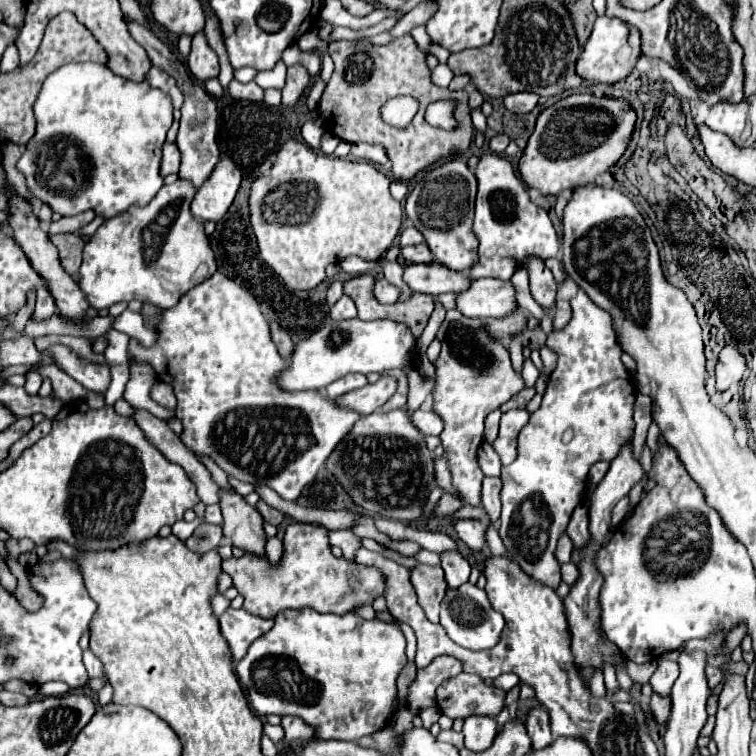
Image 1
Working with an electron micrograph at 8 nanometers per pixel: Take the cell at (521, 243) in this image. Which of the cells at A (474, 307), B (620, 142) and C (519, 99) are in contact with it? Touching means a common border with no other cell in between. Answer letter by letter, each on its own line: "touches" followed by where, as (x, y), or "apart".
A: touches (489, 277)
B: touches (522, 182)
C: apart

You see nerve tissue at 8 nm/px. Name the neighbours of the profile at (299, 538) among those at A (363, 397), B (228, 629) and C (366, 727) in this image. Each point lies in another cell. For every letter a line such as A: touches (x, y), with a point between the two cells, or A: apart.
A: apart
B: touches (257, 615)
C: touches (313, 610)

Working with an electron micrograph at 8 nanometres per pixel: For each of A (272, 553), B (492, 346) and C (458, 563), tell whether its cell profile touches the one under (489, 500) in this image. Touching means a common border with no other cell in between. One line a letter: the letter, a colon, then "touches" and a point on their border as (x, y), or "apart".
A: apart
B: touches (480, 490)
C: apart

